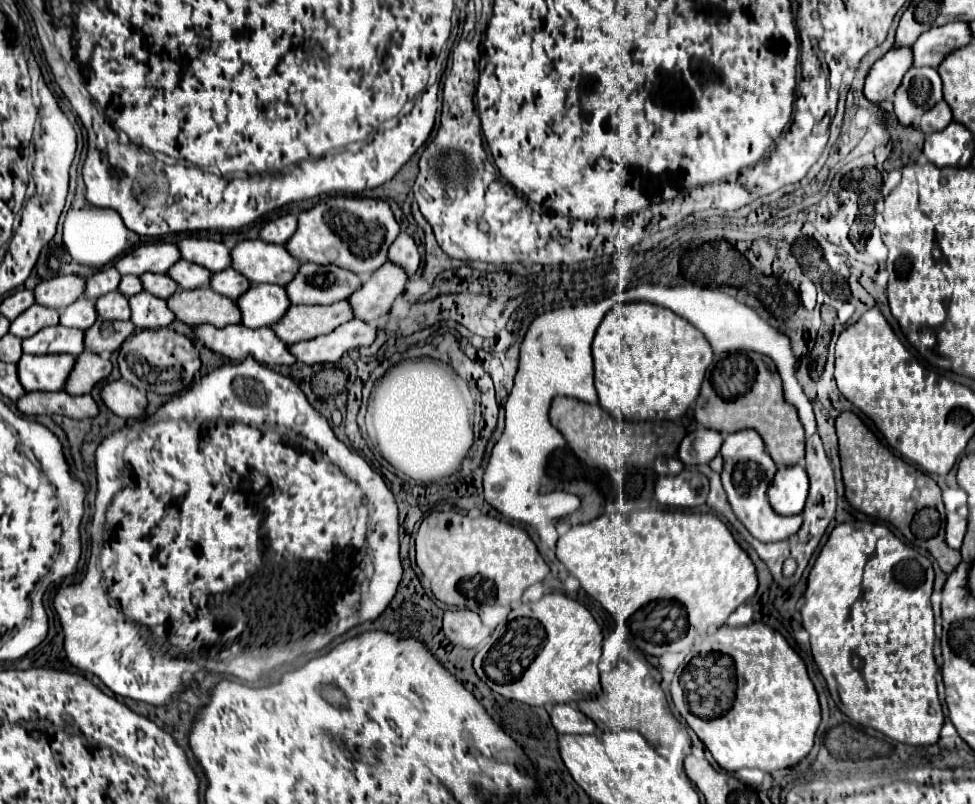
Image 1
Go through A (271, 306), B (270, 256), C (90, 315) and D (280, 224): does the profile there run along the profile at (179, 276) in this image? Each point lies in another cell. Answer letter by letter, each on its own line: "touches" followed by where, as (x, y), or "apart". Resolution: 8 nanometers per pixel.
A: apart
B: apart
C: apart
D: apart

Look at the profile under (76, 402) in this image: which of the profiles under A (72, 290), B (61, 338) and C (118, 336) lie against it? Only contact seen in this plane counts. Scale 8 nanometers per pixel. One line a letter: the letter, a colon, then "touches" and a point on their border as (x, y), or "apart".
A: apart
B: apart
C: apart

